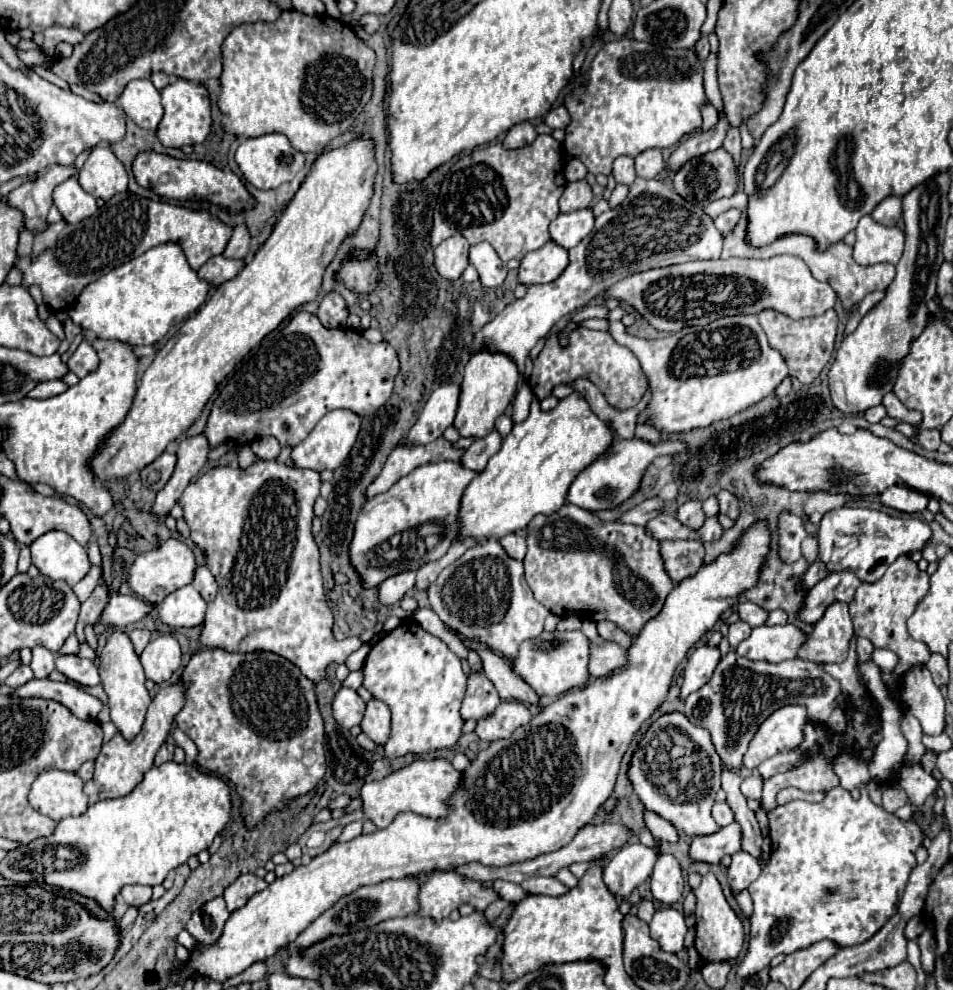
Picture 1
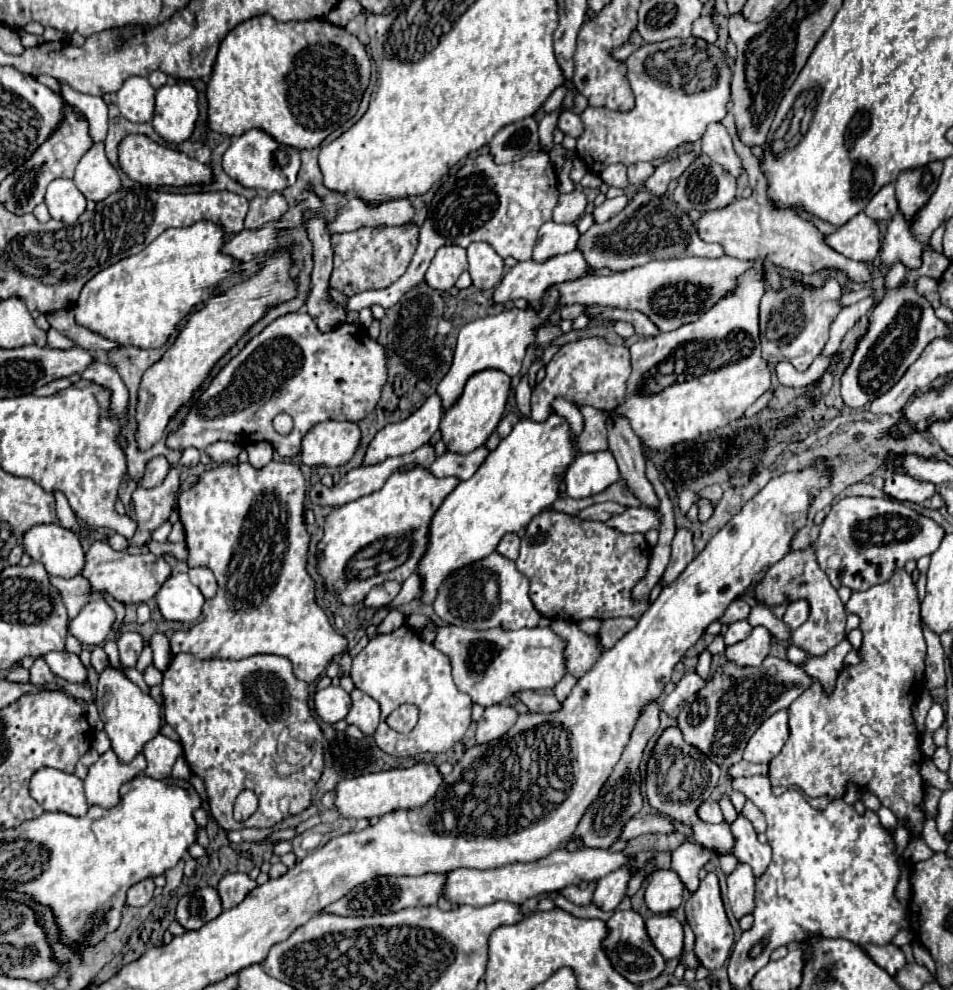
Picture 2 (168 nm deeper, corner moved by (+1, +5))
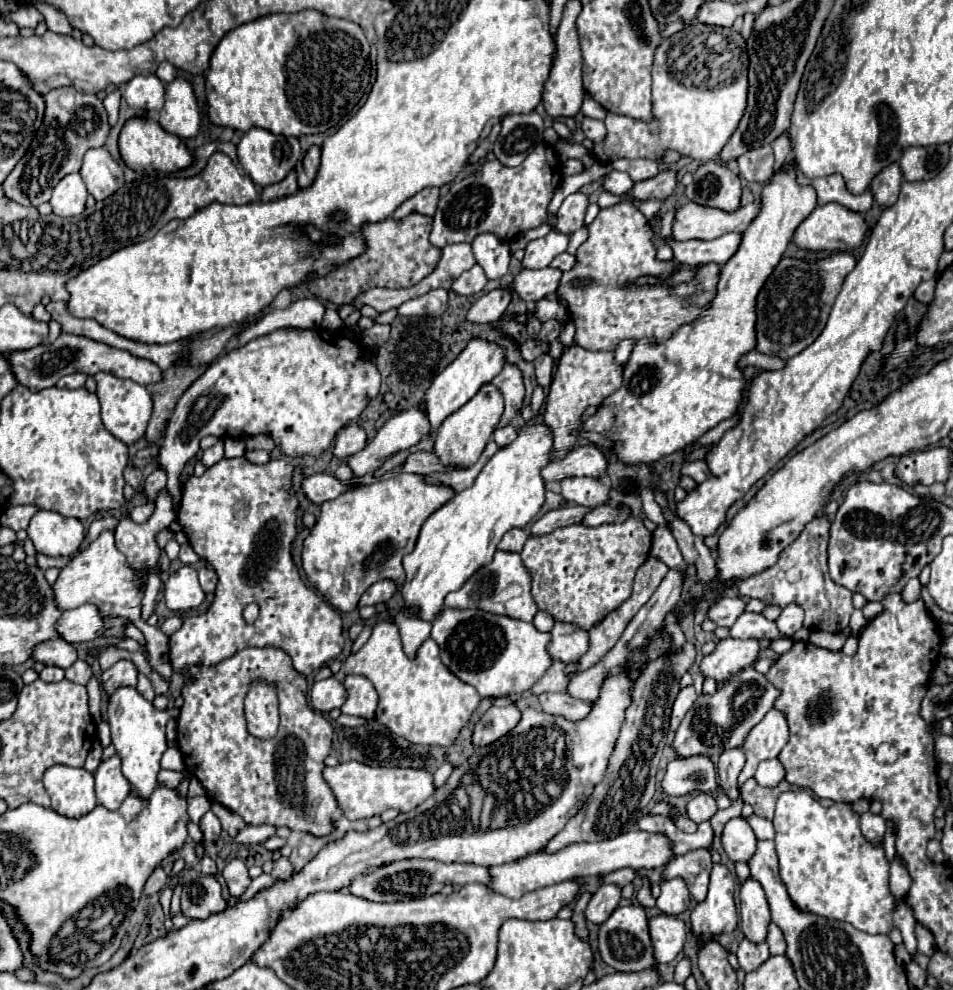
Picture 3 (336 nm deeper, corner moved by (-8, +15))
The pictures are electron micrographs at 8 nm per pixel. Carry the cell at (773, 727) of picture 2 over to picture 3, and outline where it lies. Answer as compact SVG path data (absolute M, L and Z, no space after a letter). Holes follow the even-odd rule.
M769 710L765 718L755 724L743 740L743 752L747 756L745 768L757 768L767 758L777 758L789 740L787 720L779 710Z

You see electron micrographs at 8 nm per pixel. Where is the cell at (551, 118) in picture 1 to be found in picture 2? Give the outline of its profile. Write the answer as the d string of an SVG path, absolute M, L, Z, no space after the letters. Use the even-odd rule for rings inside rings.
M564 110L558 118L558 128L574 138L578 138L578 134L582 132L582 122L580 122L580 116L572 110Z

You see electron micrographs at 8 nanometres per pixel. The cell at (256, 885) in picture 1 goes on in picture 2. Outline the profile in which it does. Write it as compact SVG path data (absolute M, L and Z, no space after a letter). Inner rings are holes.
M236 872L236 874L226 874L220 884L218 884L218 894L222 898L222 906L224 910L240 904L246 894L250 890L254 890L258 884L248 876L248 874L242 874L242 872Z

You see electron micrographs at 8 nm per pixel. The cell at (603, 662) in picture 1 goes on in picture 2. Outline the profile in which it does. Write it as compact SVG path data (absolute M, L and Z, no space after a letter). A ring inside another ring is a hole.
M552 620L550 628L556 634L562 634L562 638L566 638L566 642L568 642L566 670L574 678L582 678L604 652L600 640L596 636L582 632L574 622L566 622L566 620Z

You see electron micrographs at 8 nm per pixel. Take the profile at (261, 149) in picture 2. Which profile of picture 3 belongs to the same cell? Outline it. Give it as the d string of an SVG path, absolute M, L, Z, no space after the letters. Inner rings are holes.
M251 128L243 134L241 142L237 144L237 158L243 170L249 174L253 184L257 186L269 186L287 176L287 172L301 160L301 148L297 138L287 136L275 136L263 128Z

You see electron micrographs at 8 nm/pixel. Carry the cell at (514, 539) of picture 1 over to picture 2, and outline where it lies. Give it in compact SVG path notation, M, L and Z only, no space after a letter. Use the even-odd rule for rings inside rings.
M506 534L500 544L498 544L498 552L510 560L516 560L518 558L518 548L520 548L520 538L518 534Z

